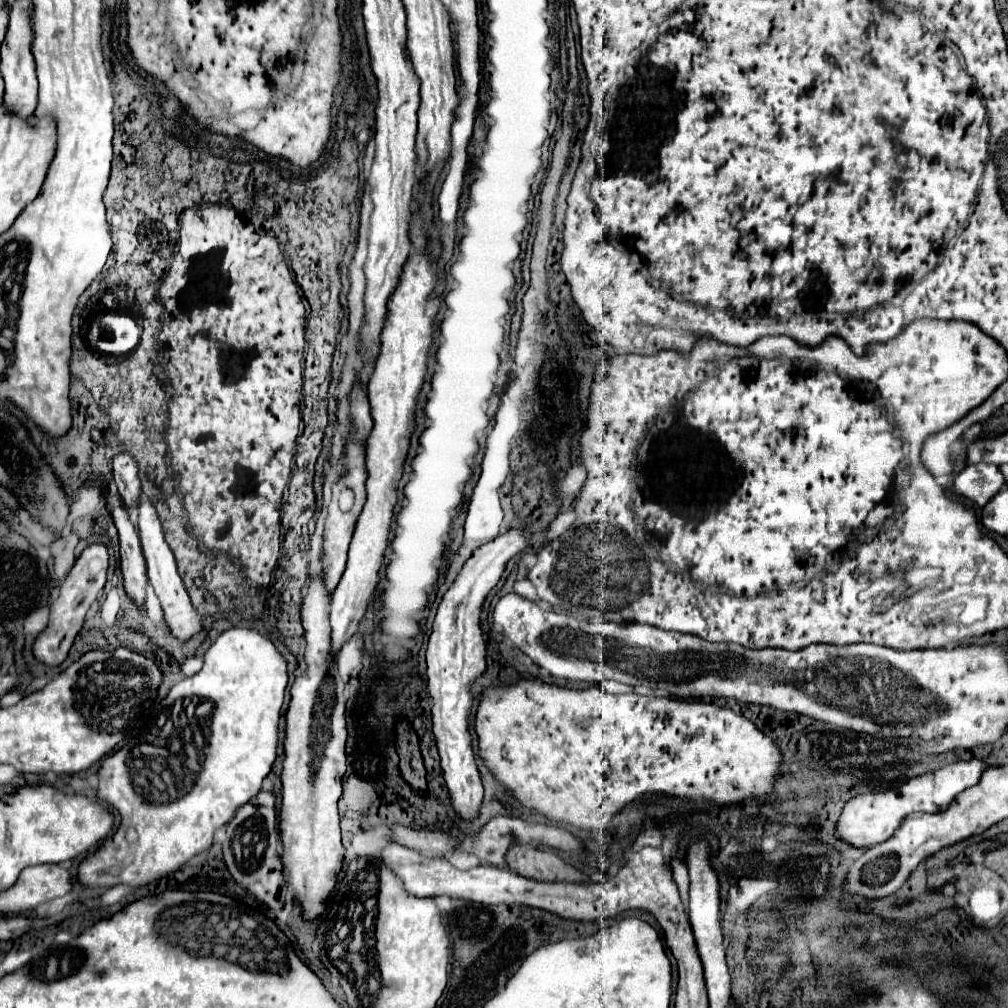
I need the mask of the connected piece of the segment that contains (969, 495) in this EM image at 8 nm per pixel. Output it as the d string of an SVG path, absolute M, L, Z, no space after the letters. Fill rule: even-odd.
M978 463L978 465L968 465L956 475L952 491L956 497L962 497L978 507L984 507L1002 487L1004 479L1000 477L998 467L988 463Z

